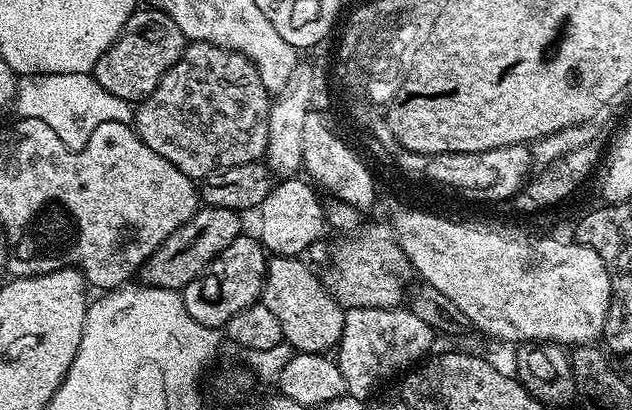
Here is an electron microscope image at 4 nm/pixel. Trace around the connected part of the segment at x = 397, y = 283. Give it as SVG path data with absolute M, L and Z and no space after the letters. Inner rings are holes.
M362 225L356 233L341 238L337 247L332 247L327 285L330 294L342 307L371 306L380 309L400 307L407 298L410 285L411 265L403 248L397 242L392 225ZM333 258L333 263L332 262ZM405 285L406 290L405 290Z

